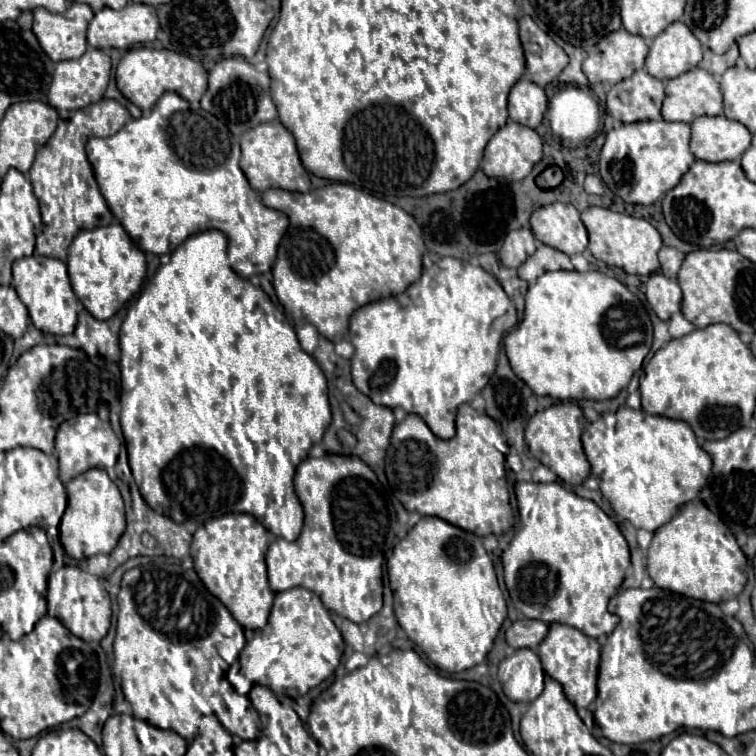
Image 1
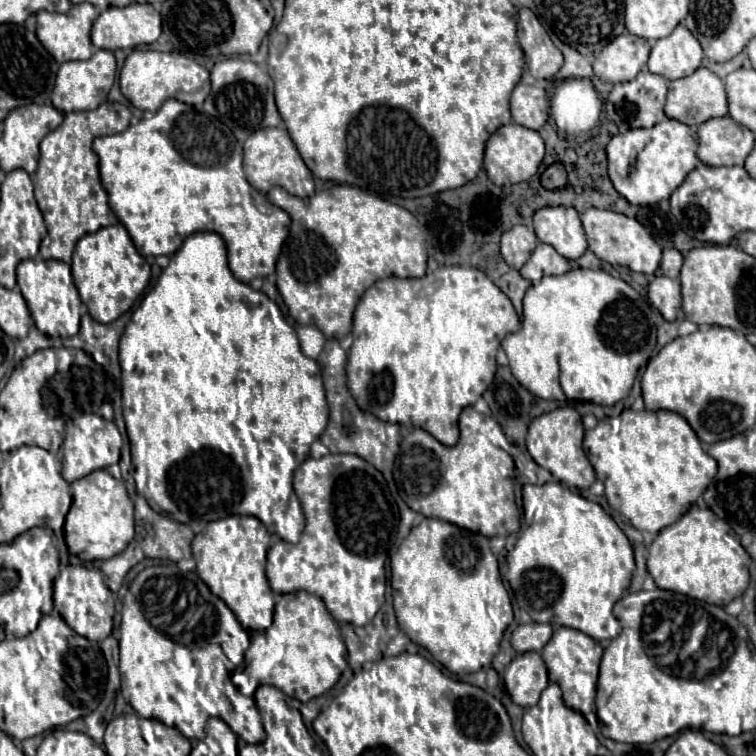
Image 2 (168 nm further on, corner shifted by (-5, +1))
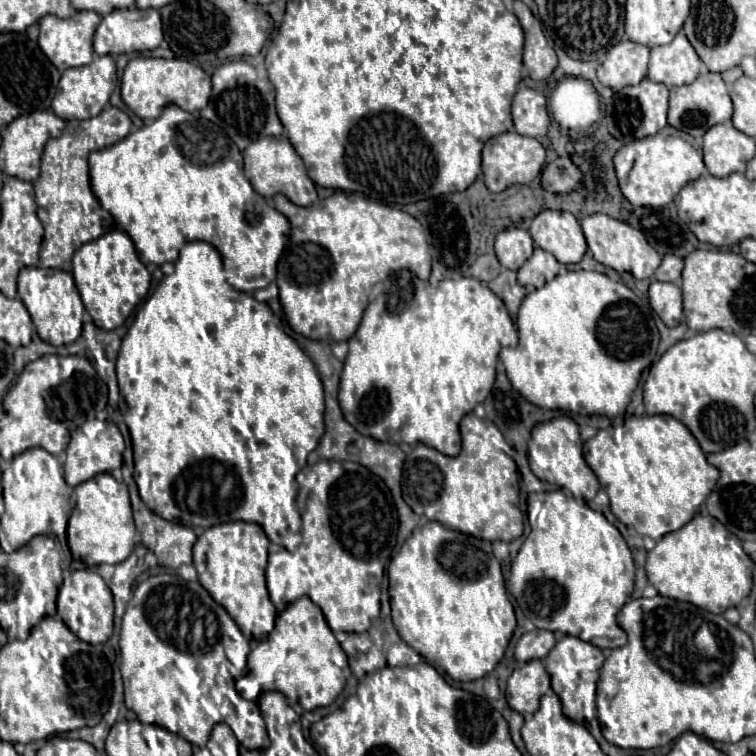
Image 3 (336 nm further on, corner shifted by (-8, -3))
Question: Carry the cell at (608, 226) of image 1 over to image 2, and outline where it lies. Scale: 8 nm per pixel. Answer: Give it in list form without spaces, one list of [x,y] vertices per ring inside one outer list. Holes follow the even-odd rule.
[[[588,208],[582,214],[582,226],[588,236],[588,246],[590,250],[600,258],[610,264],[620,264],[628,266],[634,272],[642,274],[654,274],[660,266],[662,260],[662,248],[660,244],[652,238],[652,234],[636,220],[612,210],[600,210],[600,208]]]

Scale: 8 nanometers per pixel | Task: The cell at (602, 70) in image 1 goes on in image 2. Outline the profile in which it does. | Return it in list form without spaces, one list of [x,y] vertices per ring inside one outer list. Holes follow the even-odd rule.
[[[620,34],[608,42],[600,56],[594,60],[594,74],[602,82],[628,82],[646,66],[650,56],[650,42],[632,36]]]

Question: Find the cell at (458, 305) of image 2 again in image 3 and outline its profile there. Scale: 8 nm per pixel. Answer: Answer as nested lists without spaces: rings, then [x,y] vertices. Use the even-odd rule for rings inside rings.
[[[403,270],[393,274],[391,278],[387,278],[383,282],[383,292],[377,294],[369,308],[363,314],[363,320],[357,328],[357,332],[353,334],[353,338],[349,338],[349,352],[345,358],[345,366],[343,366],[343,374],[341,374],[341,386],[339,386],[339,406],[345,414],[345,420],[359,432],[365,434],[369,438],[377,438],[379,442],[393,442],[393,444],[425,444],[431,446],[435,450],[439,450],[445,456],[457,456],[461,452],[461,434],[459,434],[459,422],[465,414],[473,412],[473,408],[477,404],[481,404],[489,392],[491,386],[495,382],[495,366],[497,366],[497,356],[501,346],[515,346],[517,344],[517,330],[515,324],[505,308],[505,304],[489,290],[489,286],[481,284],[475,278],[457,278],[457,280],[441,280],[439,284],[431,286],[423,280],[419,280],[417,276],[413,276],[411,272]],[[411,426],[411,436],[403,436],[403,428]]]

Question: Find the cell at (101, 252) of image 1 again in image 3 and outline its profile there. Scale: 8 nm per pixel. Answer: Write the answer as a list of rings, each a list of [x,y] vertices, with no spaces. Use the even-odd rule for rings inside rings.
[[[115,230],[103,234],[93,242],[87,242],[75,252],[73,280],[95,326],[103,330],[113,330],[119,328],[135,310],[135,306],[145,298],[145,294],[149,292],[151,276],[145,264],[141,264],[131,238],[123,230]]]

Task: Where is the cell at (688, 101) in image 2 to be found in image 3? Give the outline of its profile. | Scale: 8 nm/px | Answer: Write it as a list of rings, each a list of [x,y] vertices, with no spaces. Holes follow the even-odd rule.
[[[705,72],[705,74],[699,74],[693,84],[671,88],[671,96],[669,96],[669,126],[687,132],[693,138],[703,136],[715,124],[731,120],[731,116],[733,116],[733,104],[731,104],[731,96],[729,96],[727,86],[721,80],[721,74]]]

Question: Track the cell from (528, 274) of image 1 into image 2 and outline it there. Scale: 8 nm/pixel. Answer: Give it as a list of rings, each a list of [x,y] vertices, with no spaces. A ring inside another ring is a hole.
[[[538,244],[536,250],[532,252],[530,260],[520,268],[520,274],[530,280],[536,282],[542,276],[548,274],[564,274],[570,270],[570,260],[560,256],[552,246],[548,244]]]

